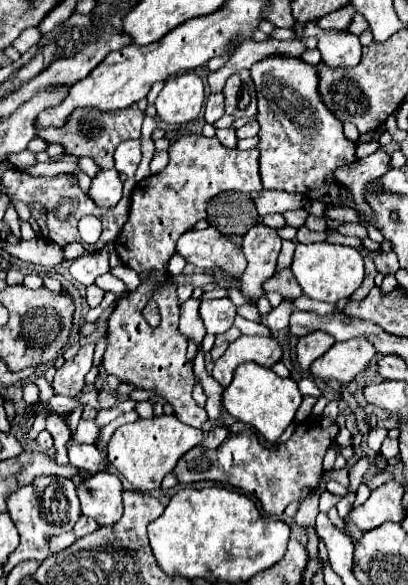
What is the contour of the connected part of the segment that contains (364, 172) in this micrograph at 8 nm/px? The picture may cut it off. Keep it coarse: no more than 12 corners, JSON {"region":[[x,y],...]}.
{"region":[[377,150],[343,164],[335,178],[351,190],[357,210],[375,218],[365,186],[389,166],[389,154]]}

